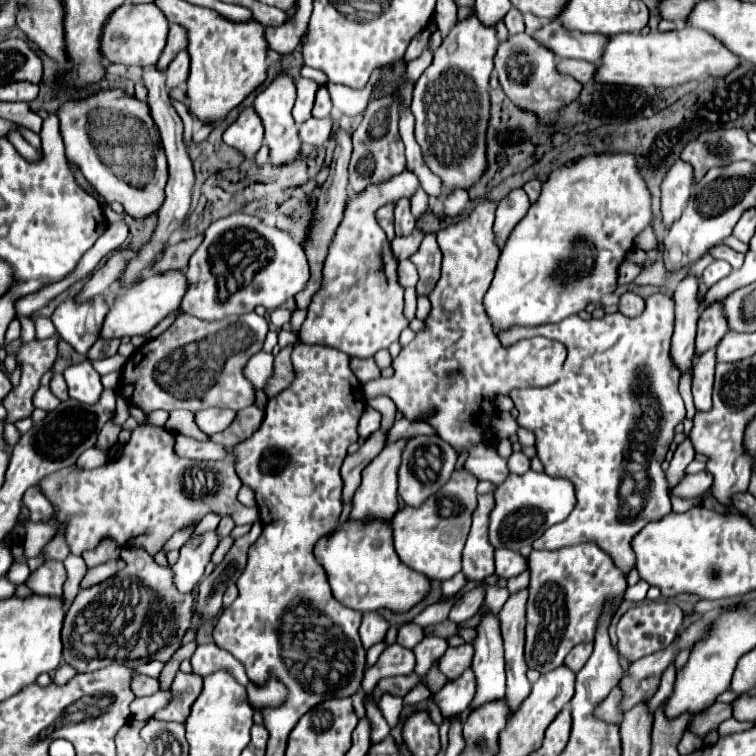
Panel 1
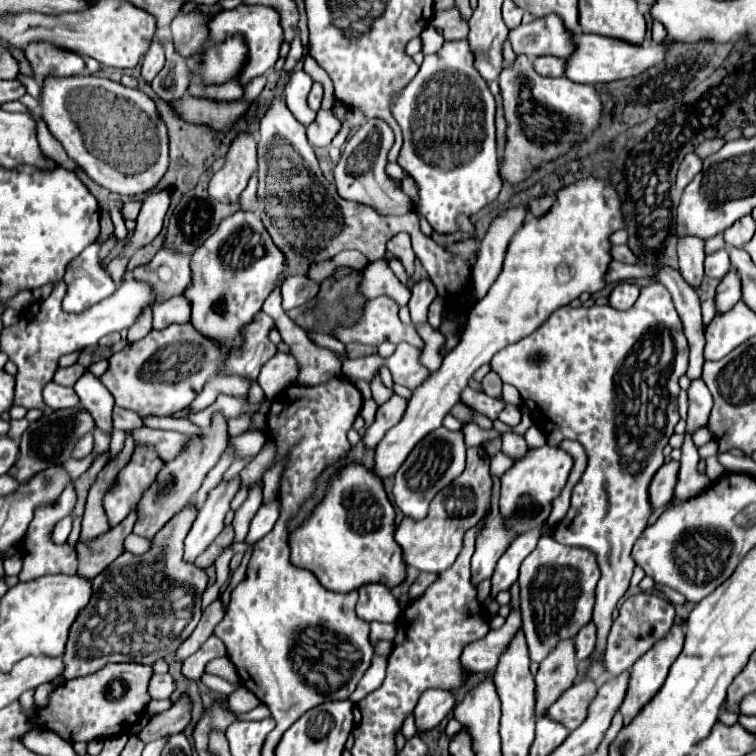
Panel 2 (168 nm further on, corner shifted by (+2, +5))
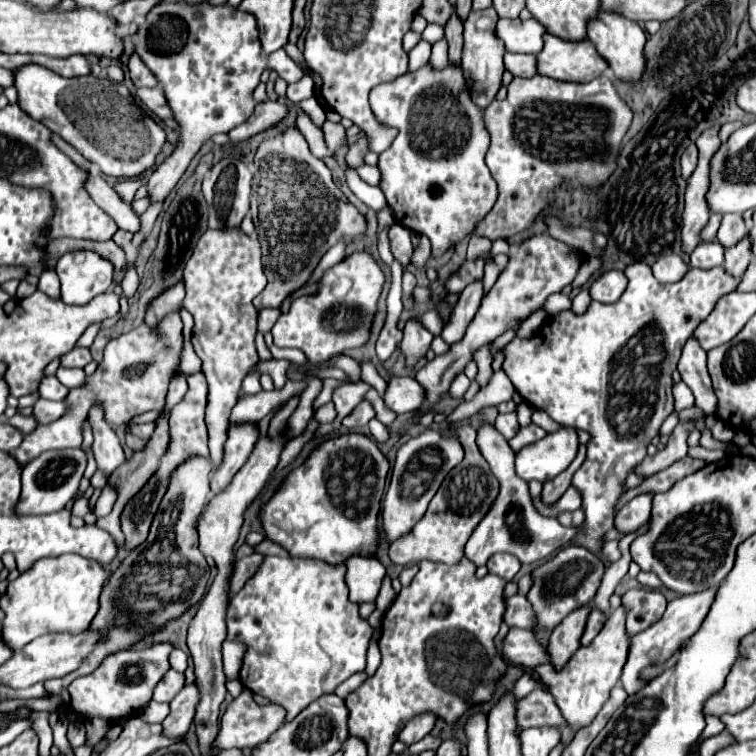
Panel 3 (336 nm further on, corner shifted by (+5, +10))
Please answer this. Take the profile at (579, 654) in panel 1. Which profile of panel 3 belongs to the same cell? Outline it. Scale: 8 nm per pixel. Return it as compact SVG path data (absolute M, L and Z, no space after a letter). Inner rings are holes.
M593 609L591 615L589 615L589 619L587 619L587 627L585 627L585 633L581 637L581 645L589 645L597 637L597 633L601 631L601 627L603 627L605 621L607 621L605 613L599 611L599 609Z

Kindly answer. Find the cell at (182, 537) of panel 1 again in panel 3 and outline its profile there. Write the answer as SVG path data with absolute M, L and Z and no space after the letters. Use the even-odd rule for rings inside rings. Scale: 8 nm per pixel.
M289 379L283 389L273 391L261 391L255 395L241 395L235 409L231 411L231 423L243 423L243 421L261 421L265 415L269 415L273 409L281 407L293 393L301 393L305 389L307 381L293 381Z

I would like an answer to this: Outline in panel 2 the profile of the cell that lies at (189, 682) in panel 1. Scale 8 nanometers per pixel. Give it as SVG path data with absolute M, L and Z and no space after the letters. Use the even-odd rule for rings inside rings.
M182 694L176 702L172 702L168 710L154 714L150 722L142 728L138 738L142 738L144 742L152 742L168 734L184 732L190 720L192 720L192 698L188 694Z

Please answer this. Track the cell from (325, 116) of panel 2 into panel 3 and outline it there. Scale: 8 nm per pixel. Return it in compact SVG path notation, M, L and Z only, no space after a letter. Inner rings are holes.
M325 121L323 133L325 133L327 147L329 147L331 151L339 151L343 145L347 145L347 135L345 135L345 127L343 127L343 125Z

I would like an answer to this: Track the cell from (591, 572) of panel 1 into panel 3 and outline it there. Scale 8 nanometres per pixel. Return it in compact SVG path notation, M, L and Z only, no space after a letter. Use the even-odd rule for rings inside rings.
M575 545L561 549L551 561L539 565L533 571L535 583L527 593L527 599L531 601L531 605L535 605L535 613L539 613L537 631L555 629L563 621L563 617L567 617L571 611L591 603L601 583L603 571L605 571L605 565L599 561L597 555L593 555L585 547L575 547Z

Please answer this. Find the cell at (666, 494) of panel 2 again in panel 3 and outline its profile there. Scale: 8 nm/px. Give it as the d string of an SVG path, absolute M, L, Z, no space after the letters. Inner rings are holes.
M639 495L629 501L621 511L617 511L615 529L621 533L635 533L641 525L645 525L651 513L651 497L653 495Z

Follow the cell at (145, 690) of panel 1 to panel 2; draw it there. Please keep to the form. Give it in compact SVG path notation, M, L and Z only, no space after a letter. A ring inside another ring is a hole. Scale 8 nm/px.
M154 674L150 678L150 684L148 684L150 698L156 698L156 700L170 698L172 692L174 692L174 680L170 674Z

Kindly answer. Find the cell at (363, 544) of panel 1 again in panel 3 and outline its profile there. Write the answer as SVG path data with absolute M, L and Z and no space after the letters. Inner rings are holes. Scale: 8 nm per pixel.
M345 433L341 437L331 437L321 441L309 459L293 469L275 495L261 507L259 519L267 539L285 547L291 557L297 559L321 559L331 565L345 563L345 559L353 553L375 553L379 533L379 503L383 497L385 481L387 481L389 461L379 451L377 443L361 433Z

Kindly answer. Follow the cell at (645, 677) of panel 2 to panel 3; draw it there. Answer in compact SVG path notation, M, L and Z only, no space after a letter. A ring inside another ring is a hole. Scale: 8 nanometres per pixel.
M707 589L707 591L701 591L701 593L691 593L691 595L681 595L677 599L673 599L669 605L667 605L667 611L663 615L663 619L659 619L655 625L651 625L649 629L645 629L643 633L637 633L633 639L631 639L631 649L629 649L629 659L623 667L623 675L621 675L621 683L625 687L625 691L629 695L633 695L635 691L639 691L641 687L645 687L645 681L639 679L639 673L641 669L645 669L647 665L651 663L663 663L667 661L667 657L679 649L679 645L689 639L695 629L701 627L703 619L707 617L713 601L715 601L715 593L717 589Z

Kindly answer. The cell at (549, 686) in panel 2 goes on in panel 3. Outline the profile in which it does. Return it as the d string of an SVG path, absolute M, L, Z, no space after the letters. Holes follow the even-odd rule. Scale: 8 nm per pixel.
M593 603L571 611L571 615L567 615L553 629L553 635L549 639L551 663L553 665L563 665L575 653L575 649L581 647L579 639L581 639L581 635L585 631L585 623L587 623L587 617L589 617L591 609L593 609Z

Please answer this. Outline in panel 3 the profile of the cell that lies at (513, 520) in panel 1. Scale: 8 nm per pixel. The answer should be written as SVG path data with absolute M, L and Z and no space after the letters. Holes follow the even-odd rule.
M561 427L555 433L547 433L541 441L531 443L517 453L517 475L525 481L539 479L545 483L571 465L577 449L579 437L575 427Z

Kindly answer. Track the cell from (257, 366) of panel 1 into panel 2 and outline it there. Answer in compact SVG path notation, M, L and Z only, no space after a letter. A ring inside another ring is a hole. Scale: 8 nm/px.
M276 352L260 370L258 384L268 400L274 400L288 384L296 382L300 374L298 360L288 352Z

